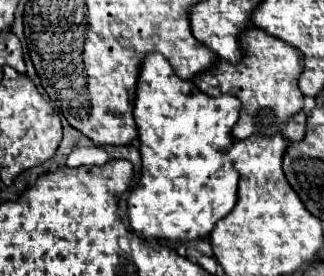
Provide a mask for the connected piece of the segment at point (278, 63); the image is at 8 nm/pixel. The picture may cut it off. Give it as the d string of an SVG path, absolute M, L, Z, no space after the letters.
M247 27L247 31L241 33L241 49L241 63L227 63L219 59L213 67L193 77L193 83L207 95L217 97L221 93L229 93L241 101L239 121L231 131L235 139L247 139L249 135L277 135L283 131L285 121L303 109L303 95L297 85L301 53L297 47L257 27Z

